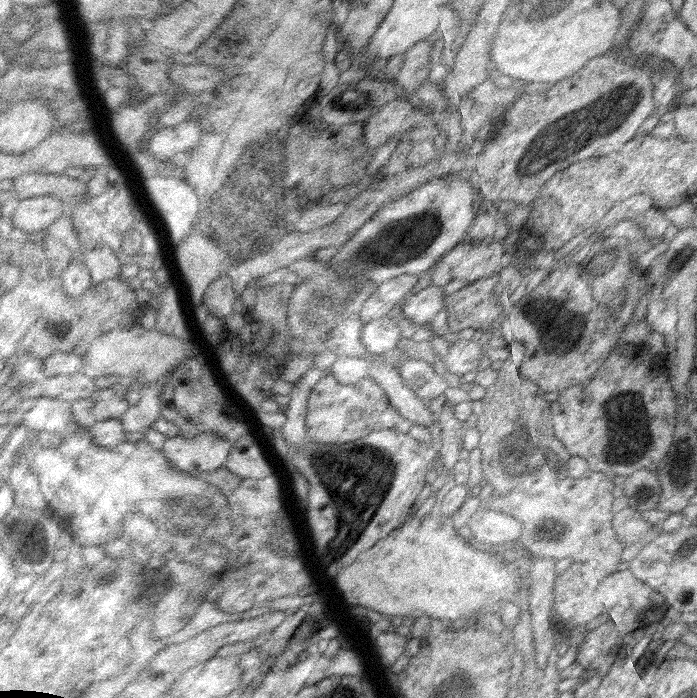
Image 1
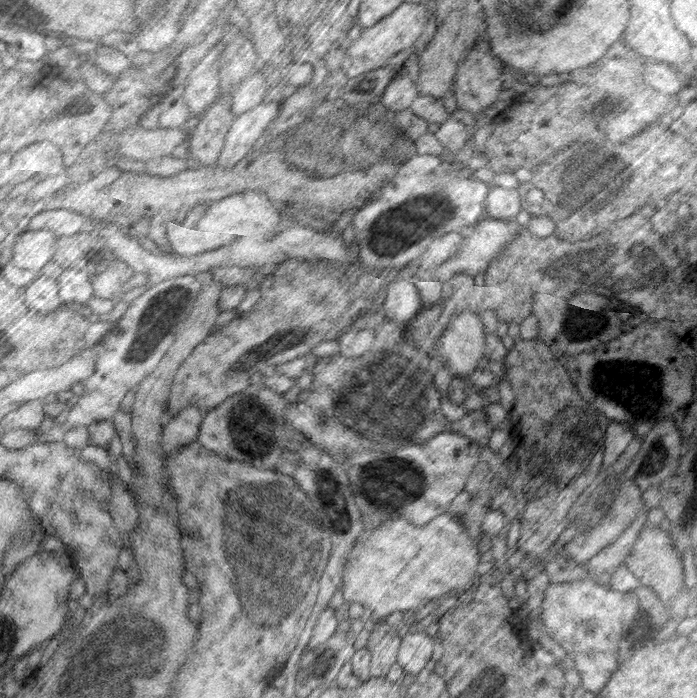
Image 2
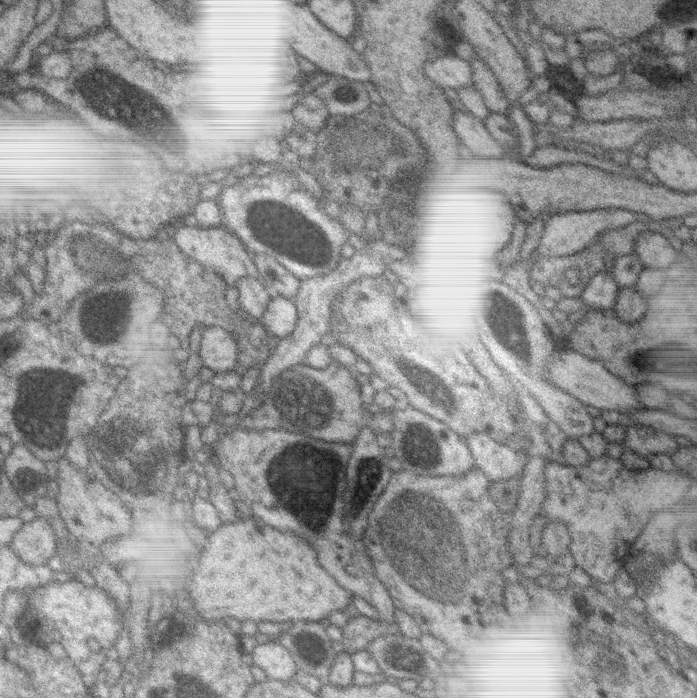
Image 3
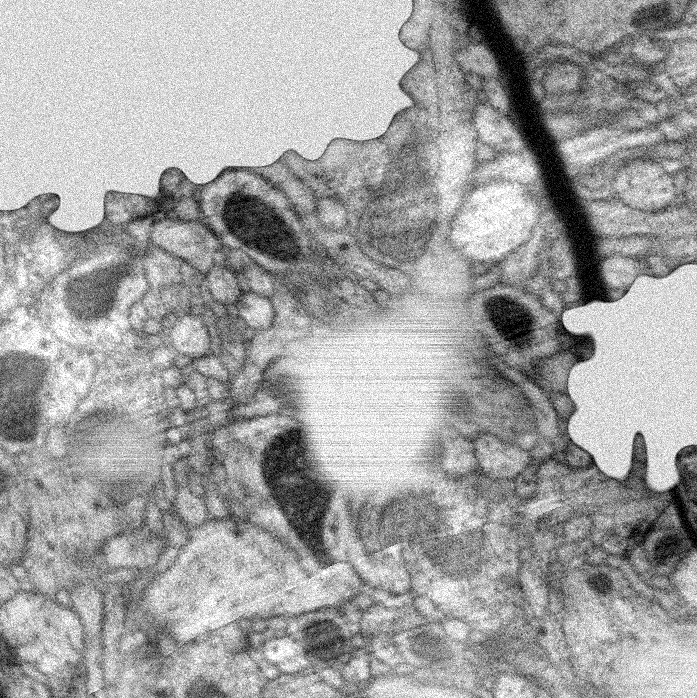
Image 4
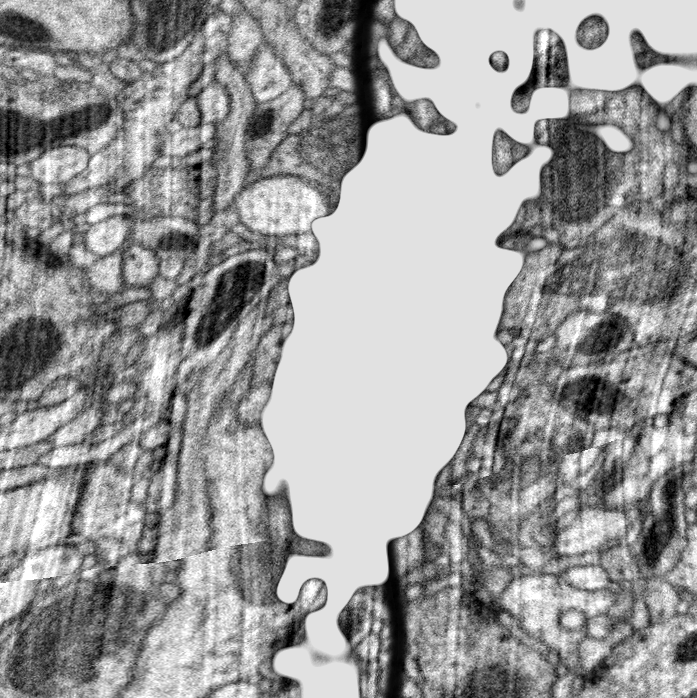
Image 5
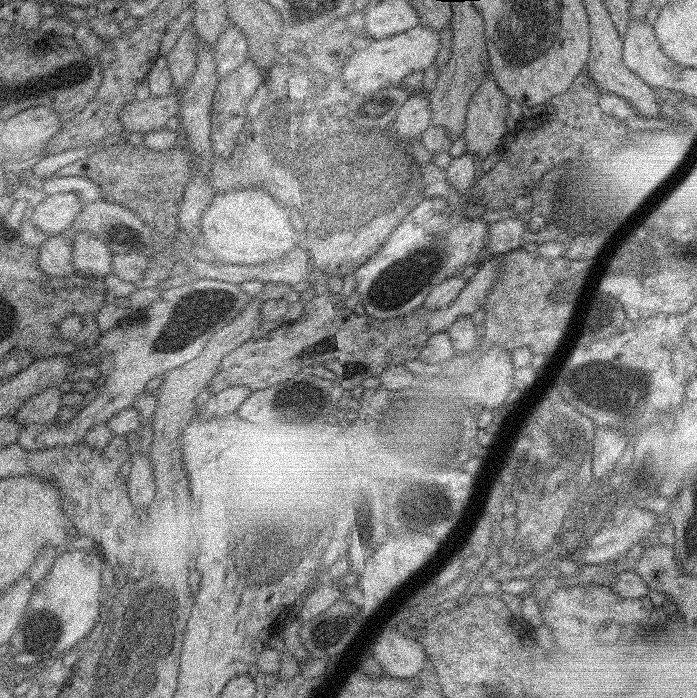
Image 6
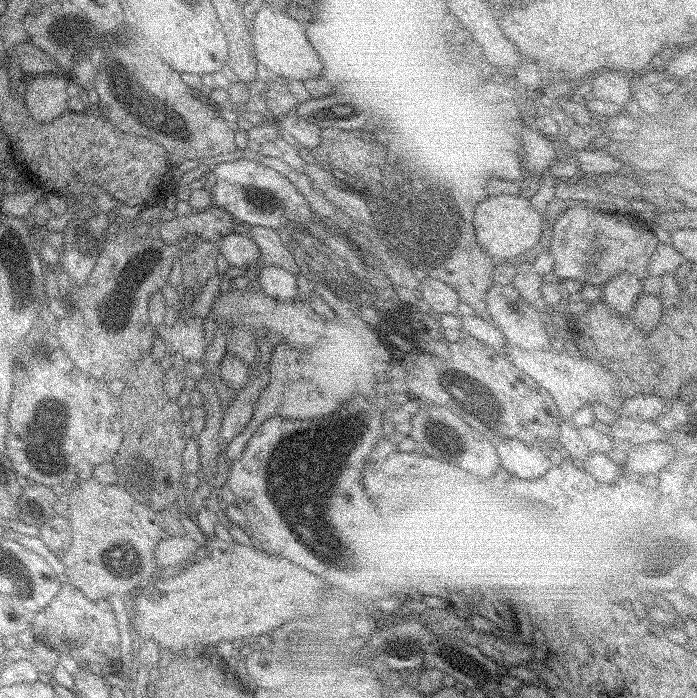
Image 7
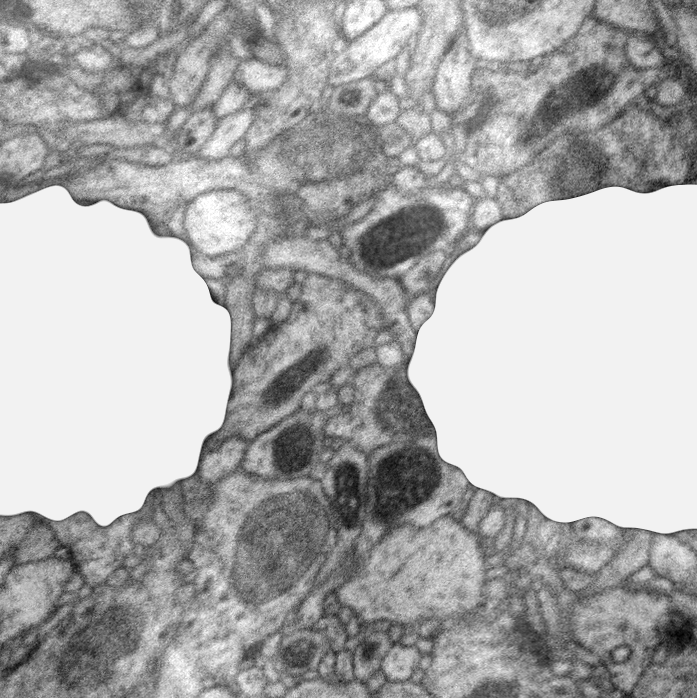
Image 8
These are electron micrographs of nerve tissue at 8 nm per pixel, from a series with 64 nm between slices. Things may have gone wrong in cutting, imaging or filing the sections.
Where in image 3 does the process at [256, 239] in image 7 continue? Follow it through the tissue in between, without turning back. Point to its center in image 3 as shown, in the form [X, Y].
[278, 283]

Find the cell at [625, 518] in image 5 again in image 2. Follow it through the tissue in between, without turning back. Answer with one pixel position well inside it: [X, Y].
[629, 500]

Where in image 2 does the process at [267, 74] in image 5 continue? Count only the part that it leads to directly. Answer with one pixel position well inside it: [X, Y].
[252, 92]

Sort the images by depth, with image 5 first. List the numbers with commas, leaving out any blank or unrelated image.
5, 6, 2, 8, 3, 4, 1, 7

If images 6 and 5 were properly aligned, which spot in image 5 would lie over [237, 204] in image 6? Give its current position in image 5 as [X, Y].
[266, 187]

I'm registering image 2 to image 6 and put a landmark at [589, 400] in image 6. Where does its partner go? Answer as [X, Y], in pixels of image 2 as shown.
[602, 394]

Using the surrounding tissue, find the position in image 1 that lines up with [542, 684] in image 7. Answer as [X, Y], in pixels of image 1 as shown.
[184, 667]

